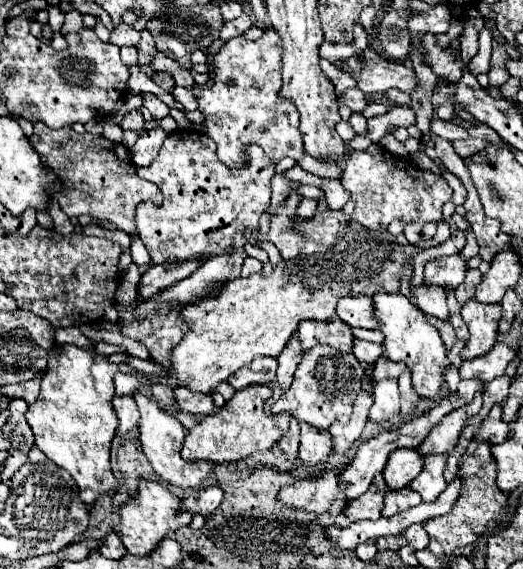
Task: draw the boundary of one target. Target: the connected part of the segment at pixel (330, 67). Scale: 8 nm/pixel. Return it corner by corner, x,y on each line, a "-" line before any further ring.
321,58
319,61
319,66
333,83
336,96
341,95
341,93
343,93
346,89
356,86
355,80
350,75
338,69
326,59

